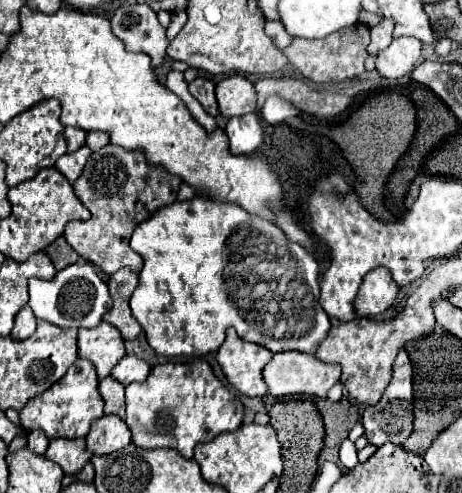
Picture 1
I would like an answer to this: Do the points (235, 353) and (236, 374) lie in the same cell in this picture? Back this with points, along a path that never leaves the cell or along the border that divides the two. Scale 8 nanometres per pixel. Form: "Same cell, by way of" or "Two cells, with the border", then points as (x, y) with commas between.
Same cell, by way of (238, 364)

